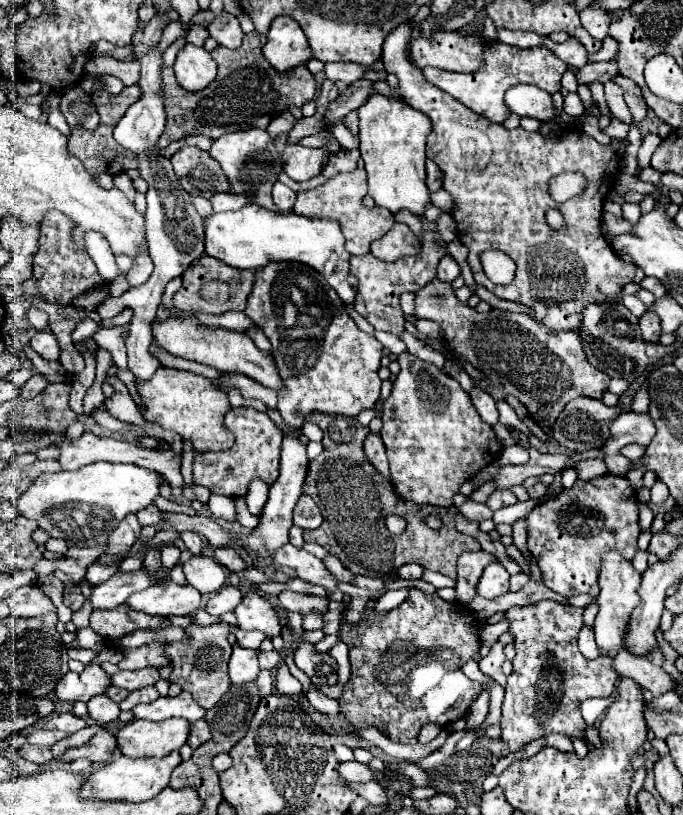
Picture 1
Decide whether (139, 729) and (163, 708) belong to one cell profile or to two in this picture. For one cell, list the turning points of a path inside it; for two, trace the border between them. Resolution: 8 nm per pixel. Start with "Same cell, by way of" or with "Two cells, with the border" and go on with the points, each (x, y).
Two cells, with the border (135, 719), (146, 719), (161, 722), (162, 720), (168, 720), (168, 718), (185, 718), (186, 720), (188, 720), (188, 722), (191, 723)

